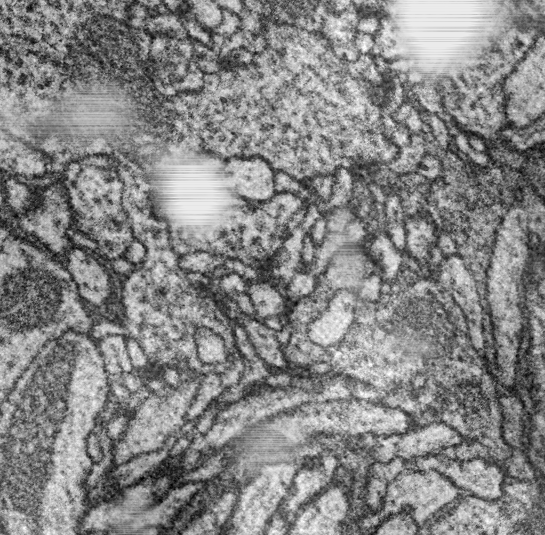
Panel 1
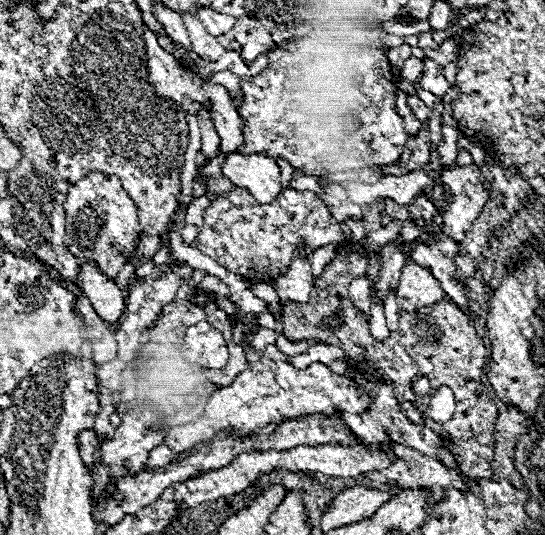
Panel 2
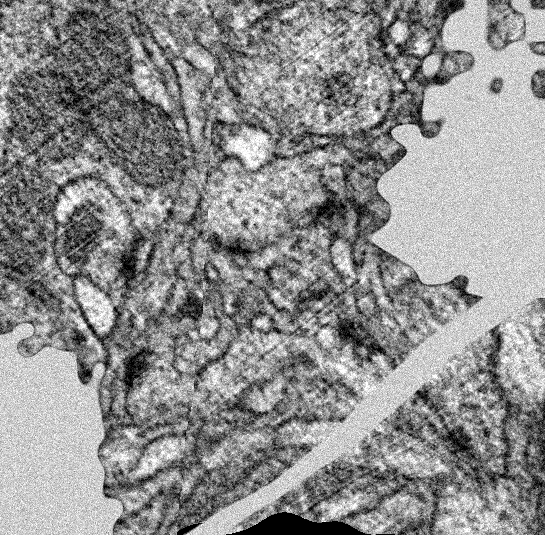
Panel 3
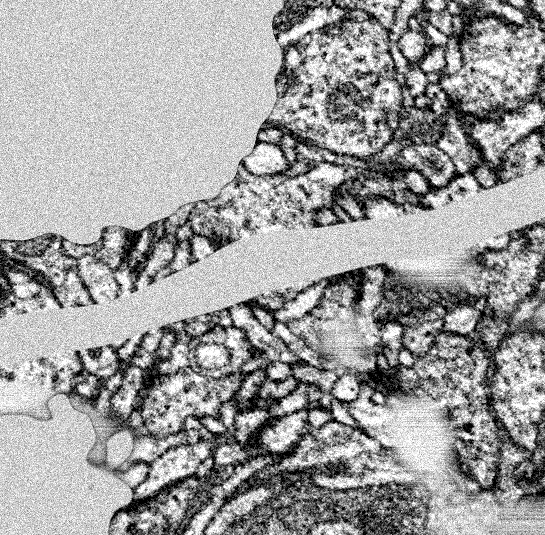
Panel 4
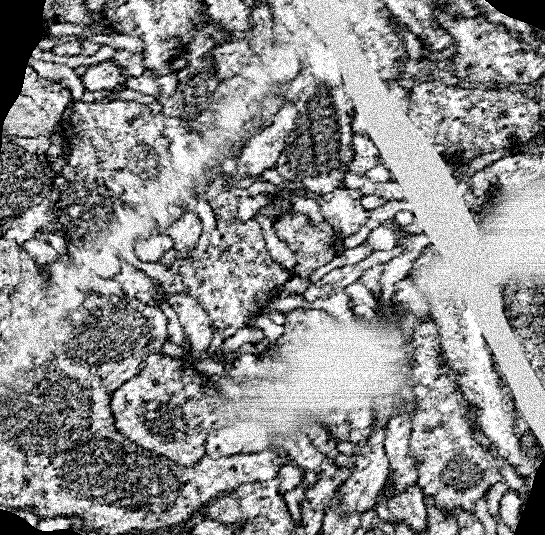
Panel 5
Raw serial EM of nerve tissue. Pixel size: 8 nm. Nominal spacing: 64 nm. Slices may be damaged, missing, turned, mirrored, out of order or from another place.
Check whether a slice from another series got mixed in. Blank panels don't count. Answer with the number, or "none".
none

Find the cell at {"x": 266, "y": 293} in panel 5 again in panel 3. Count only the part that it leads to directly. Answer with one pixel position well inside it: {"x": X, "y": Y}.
{"x": 247, "y": 212}

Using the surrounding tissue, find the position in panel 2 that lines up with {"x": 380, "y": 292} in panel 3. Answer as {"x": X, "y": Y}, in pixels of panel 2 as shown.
{"x": 394, "y": 327}

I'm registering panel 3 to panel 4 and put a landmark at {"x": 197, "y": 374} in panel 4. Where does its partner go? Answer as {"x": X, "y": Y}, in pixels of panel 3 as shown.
{"x": 183, "y": 368}

